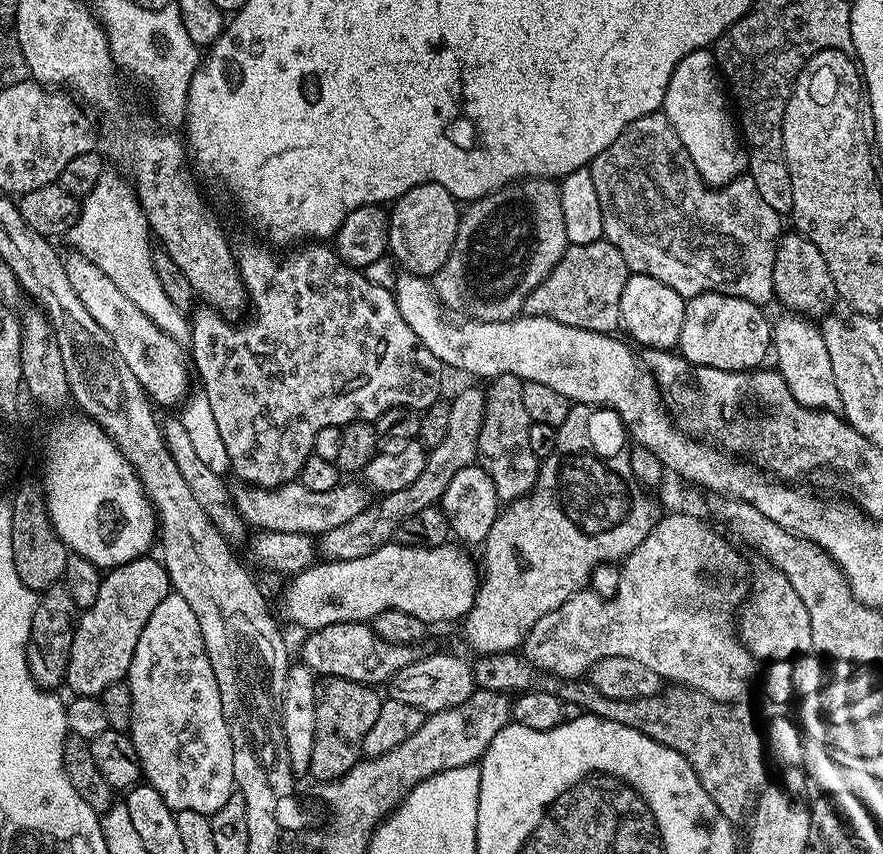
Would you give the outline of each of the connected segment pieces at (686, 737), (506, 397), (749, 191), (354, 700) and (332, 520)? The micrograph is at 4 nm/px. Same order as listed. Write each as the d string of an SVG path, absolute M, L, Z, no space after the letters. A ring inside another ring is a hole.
M519 651L495 652L490 656L477 655L472 664L472 676L476 679L476 688L481 692L497 694L519 694L521 692L545 692L554 694L561 704L571 706L581 713L606 718L622 726L630 726L666 746L678 750L702 782L706 794L722 810L722 814L734 826L739 820L747 821L756 799L766 787L764 780L768 772L764 769L766 744L756 733L756 720L747 708L747 703L718 702L693 688L668 686L657 696L638 698L637 700L615 700L598 694L591 684L580 678L565 678L534 668Z
M498 376L489 384L492 385L487 385L484 393L486 410L482 430L478 434L476 455L479 467L483 468L490 482L494 482L497 501L511 502L532 491L540 473L541 461L536 459L534 450L530 450L530 426L533 422L522 402L524 381L517 376Z
M663 111L651 112L627 124L622 130L622 134L618 134L618 138L614 138L610 142L610 146L606 146L606 150L593 155L590 171L594 178L594 190L598 193L598 206L602 206L603 239L611 242L618 250L618 254L622 254L622 258L626 258L629 273L646 274L650 278L658 278L658 282L666 282L666 286L670 286L670 290L674 290L685 298L691 298L703 292L721 292L738 298L746 298L761 306L773 303L774 254L776 253L776 243L780 241L782 235L781 213L770 210L770 206L766 206L766 202L762 202L762 194L758 194L758 186L754 186L752 177L747 174L741 176L739 180L731 180L720 188L713 188L705 184L701 180L698 170L694 170L694 162L690 162L690 154L686 154L686 146L682 146L678 134L674 134L674 126L670 126Z
M321 676L316 682L316 717L314 718L314 754L308 771L316 782L345 776L361 759L361 744L377 721L382 696L375 687L350 682L346 678Z
M299 482L283 484L277 488L255 488L253 484L241 483L240 488L231 489L232 504L244 520L245 525L265 532L285 532L319 538L334 526L343 526L350 518L362 514L370 503L370 496L359 483L341 483L334 490L306 490Z

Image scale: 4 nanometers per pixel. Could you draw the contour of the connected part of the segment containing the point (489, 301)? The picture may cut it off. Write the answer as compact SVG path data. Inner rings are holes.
M552 178L517 180L515 184L508 184L480 200L471 201L463 209L454 246L434 277L436 297L449 313L465 320L515 320L523 313L524 300L548 277L550 270L554 270L568 246L559 183Z

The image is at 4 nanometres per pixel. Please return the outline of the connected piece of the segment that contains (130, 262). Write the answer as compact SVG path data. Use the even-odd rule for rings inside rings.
M108 170L98 178L98 186L83 197L66 239L75 251L90 258L90 262L94 262L94 266L98 266L98 270L102 270L102 274L106 274L106 278L110 278L114 286L118 286L118 290L122 290L122 294L126 294L126 298L130 298L130 302L134 302L134 306L138 306L138 310L154 322L154 326L173 338L187 337L190 332L189 317L176 309L174 302L166 298L166 290L156 283L152 265L154 244L150 239L148 220L131 183L121 176L115 176L112 170Z

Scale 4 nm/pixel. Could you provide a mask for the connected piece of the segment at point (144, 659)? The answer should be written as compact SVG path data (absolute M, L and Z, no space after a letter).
M170 594L158 603L134 649L126 683L132 699L132 721L128 732L138 750L141 777L177 813L194 810L211 818L226 803L236 788L234 778L234 742L230 742L230 730L222 714L222 698L218 694L218 678L214 678L214 666L206 654L202 630L190 602L186 598Z

